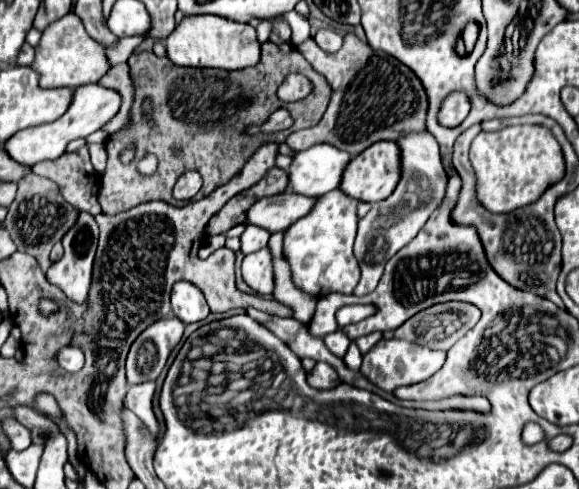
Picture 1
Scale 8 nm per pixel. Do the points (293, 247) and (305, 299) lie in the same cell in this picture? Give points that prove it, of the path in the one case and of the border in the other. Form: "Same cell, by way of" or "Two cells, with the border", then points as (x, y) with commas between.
Two cells, with the border (283, 233), (283, 255), (288, 263), (293, 285), (297, 289), (302, 290), (302, 292), (312, 294), (312, 296), (318, 299)

